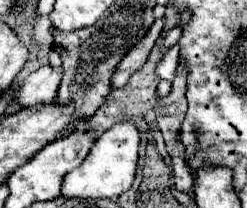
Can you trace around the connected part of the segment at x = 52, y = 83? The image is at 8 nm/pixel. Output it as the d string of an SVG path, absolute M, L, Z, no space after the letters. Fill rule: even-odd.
M42 66L34 74L30 74L24 86L18 88L16 100L22 108L30 108L36 104L50 104L56 98L56 90L62 80L62 70L52 66Z

